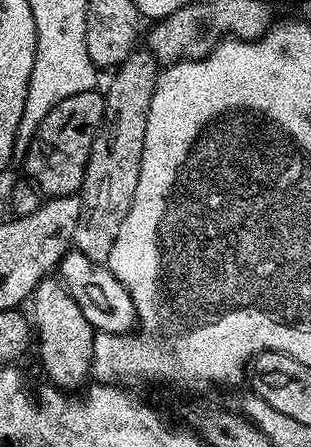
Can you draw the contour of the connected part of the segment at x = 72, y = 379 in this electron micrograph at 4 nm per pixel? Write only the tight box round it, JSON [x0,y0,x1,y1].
[32,276,96,388]

